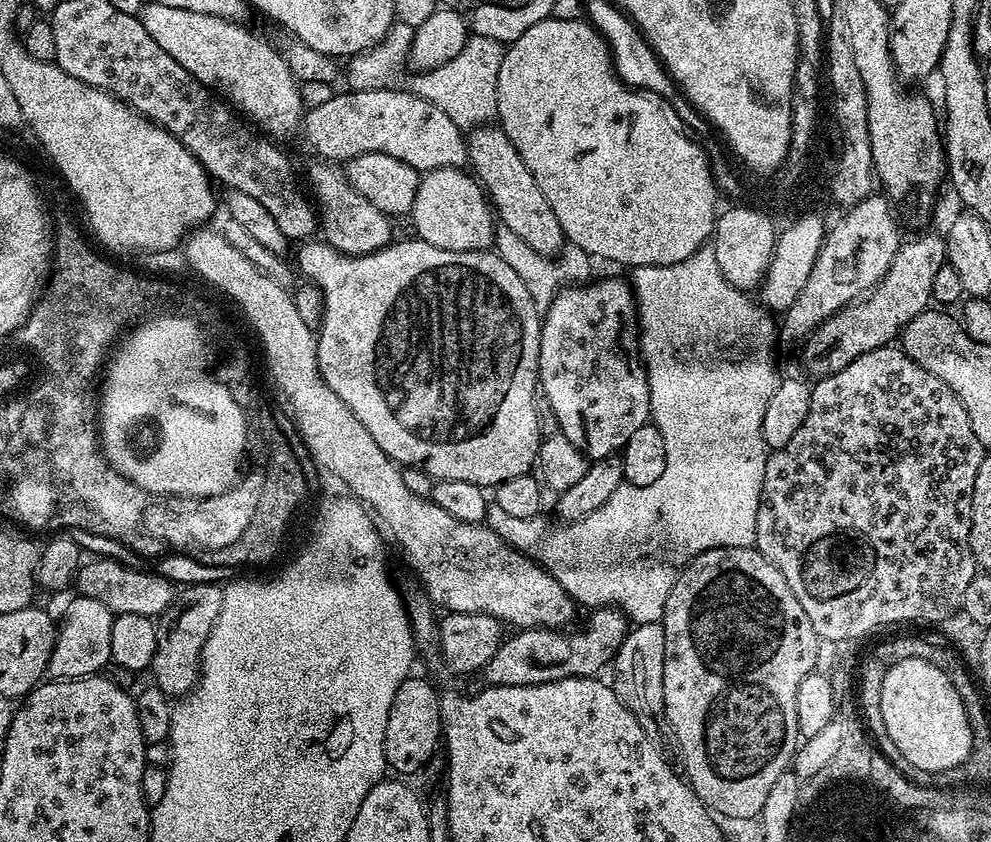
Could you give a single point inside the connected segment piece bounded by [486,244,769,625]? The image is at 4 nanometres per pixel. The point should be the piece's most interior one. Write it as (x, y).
(628, 553)

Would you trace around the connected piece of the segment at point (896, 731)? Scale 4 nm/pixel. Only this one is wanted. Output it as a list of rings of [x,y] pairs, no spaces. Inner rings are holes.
[[[902,658],[902,662],[897,664],[889,664],[886,670],[886,678],[882,678],[882,719],[886,722],[886,730],[890,734],[890,738],[894,738],[894,746],[898,746],[898,750],[902,750],[902,758],[907,758],[909,762],[914,762],[914,766],[919,766],[927,772],[952,772],[961,766],[964,766],[968,760],[968,755],[972,750],[971,726],[968,721],[968,714],[964,709],[962,698],[958,696],[958,691],[952,685],[952,680],[938,666],[934,666],[930,662],[922,658]]]

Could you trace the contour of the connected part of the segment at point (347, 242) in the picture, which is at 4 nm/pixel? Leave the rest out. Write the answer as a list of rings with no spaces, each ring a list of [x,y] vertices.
[[[316,162],[308,172],[312,179],[311,195],[318,209],[318,228],[322,236],[324,232],[326,243],[347,256],[365,256],[393,243],[393,221],[390,217],[362,198],[362,194],[358,194],[358,190],[354,190],[354,186],[348,183],[345,173],[336,168],[339,167],[332,162]]]

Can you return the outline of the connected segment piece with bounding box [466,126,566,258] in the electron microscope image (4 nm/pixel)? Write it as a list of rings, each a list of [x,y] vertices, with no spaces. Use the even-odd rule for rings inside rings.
[[[492,126],[473,127],[466,136],[468,164],[475,179],[484,189],[503,227],[518,234],[518,238],[522,238],[522,242],[526,242],[526,246],[535,252],[541,252],[549,258],[555,257],[555,252],[560,247],[565,247],[566,241],[562,226],[558,226],[558,218],[554,218],[554,210],[550,210],[550,202],[546,202],[546,194],[538,190],[534,174],[530,174],[518,150],[514,150],[510,138],[506,138],[504,129],[499,126],[488,127]]]

